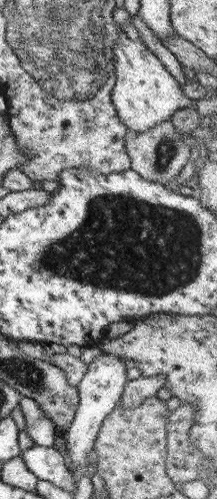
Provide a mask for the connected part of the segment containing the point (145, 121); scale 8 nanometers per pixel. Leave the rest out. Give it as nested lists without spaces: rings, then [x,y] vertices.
[[[118,24],[119,41],[113,47],[117,83],[111,97],[118,118],[129,131],[145,131],[185,108],[189,97],[182,93],[179,82],[167,72],[163,62],[147,47],[134,25]]]

